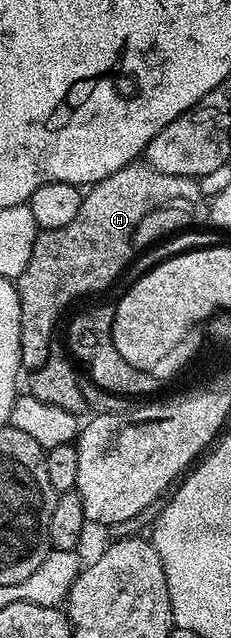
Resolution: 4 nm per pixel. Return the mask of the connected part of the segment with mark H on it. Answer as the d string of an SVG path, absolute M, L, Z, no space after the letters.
M136 160L128 164L125 168L121 168L117 172L113 172L113 176L105 176L105 180L95 183L84 193L83 203L77 211L77 220L73 220L73 224L65 224L65 228L53 228L40 232L35 237L33 244L33 252L29 256L29 264L25 268L25 272L21 272L21 276L17 280L19 288L19 299L21 300L21 363L28 371L35 370L41 364L45 364L45 360L53 353L51 346L51 337L55 334L55 325L59 322L59 313L70 304L74 298L79 298L82 294L95 294L98 290L103 290L146 246L154 244L158 238L163 238L166 234L171 234L174 230L187 230L190 226L195 226L198 222L206 223L209 218L209 198L203 194L200 183L193 178L185 176L169 176L169 172L157 172L152 166L148 166L146 161Z

